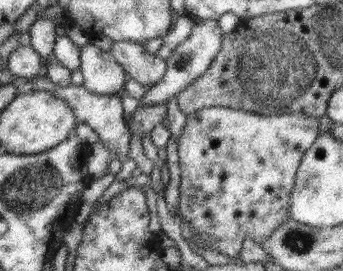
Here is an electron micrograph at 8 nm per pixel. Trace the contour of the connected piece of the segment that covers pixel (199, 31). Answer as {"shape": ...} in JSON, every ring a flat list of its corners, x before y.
{"shape":[[193,19,194,26,191,29,191,35,182,43,177,45,174,52,165,60,166,72,164,76,155,84,150,86,140,104,147,105,168,105,172,104,174,98,181,90,184,90,192,81,195,81,200,75,203,75,223,43,223,32,215,19]]}

